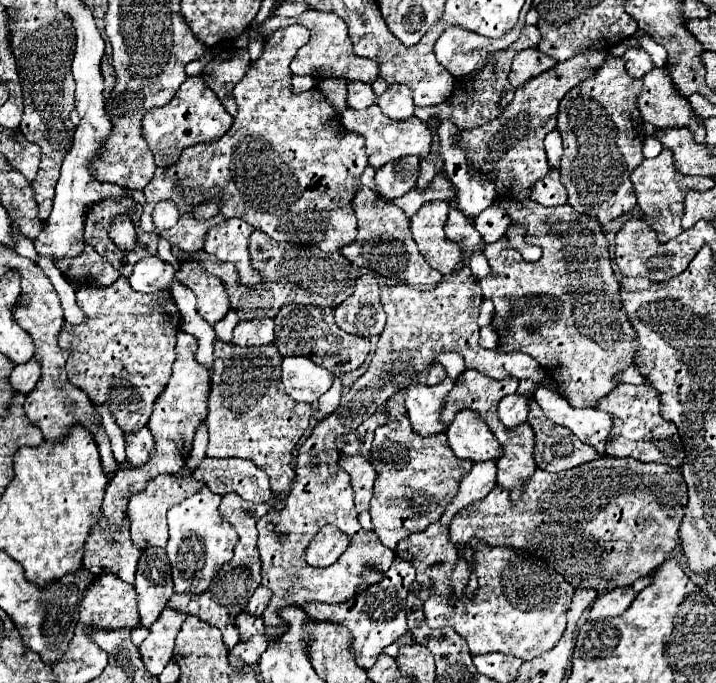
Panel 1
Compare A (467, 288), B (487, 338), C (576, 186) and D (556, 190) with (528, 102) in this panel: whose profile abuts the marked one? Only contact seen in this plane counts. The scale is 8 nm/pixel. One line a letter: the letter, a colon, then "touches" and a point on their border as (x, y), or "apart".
A: touches (527, 354)
B: touches (497, 335)
C: touches (574, 87)
D: touches (537, 201)

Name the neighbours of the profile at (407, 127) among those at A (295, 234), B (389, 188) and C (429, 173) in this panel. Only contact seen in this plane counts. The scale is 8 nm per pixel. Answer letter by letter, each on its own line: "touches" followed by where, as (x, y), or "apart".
A: touches (358, 135)
B: touches (398, 158)
C: touches (430, 142)

